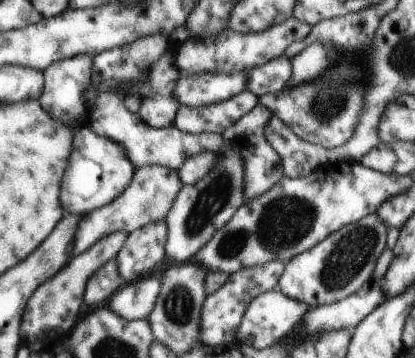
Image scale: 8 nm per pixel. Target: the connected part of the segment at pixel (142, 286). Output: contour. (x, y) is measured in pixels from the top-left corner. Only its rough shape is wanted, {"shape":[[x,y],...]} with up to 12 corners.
{"shape":[[161,279],[123,285],[106,305],[127,320],[148,320]]}

